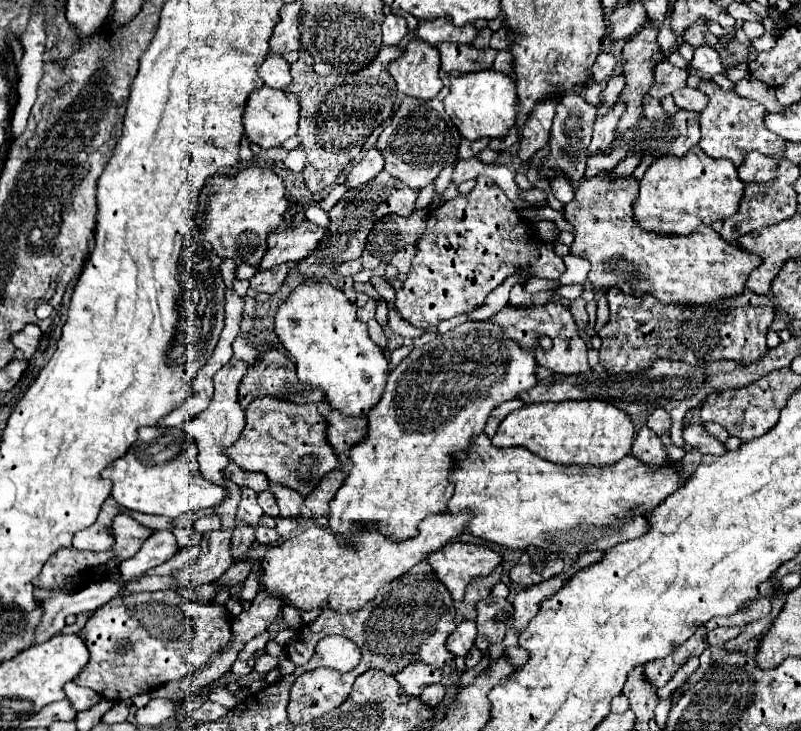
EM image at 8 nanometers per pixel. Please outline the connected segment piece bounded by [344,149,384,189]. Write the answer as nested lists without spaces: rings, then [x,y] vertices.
[[[370,149],[370,151],[364,155],[364,159],[350,169],[350,173],[346,175],[344,185],[346,185],[348,189],[356,189],[356,187],[372,181],[382,169],[384,169],[384,161],[382,161],[380,153],[378,153],[376,149]]]

